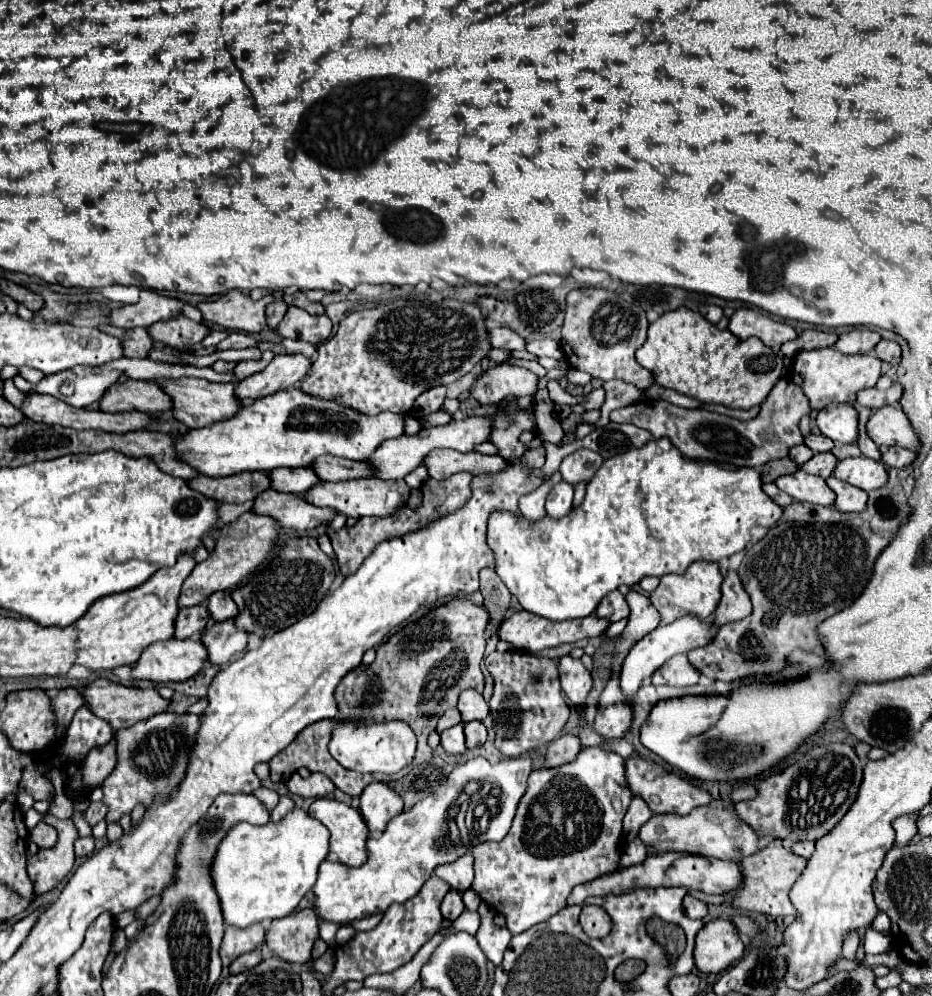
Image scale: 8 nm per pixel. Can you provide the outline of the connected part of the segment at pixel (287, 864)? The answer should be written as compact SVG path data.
M301 808L289 812L281 822L255 826L237 822L217 846L211 880L219 896L225 926L247 928L253 922L289 916L299 900L313 888L317 868L329 852L329 834L321 822L309 818Z

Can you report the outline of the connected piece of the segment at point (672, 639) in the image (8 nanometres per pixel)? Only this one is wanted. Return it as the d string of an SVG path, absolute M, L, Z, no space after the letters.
M695 616L689 618L679 618L671 624L665 626L657 626L653 632L649 632L647 636L643 636L625 656L623 664L621 664L621 672L619 672L619 682L621 682L621 692L623 696L631 698L633 694L637 694L637 690L641 688L643 680L653 676L653 672L663 666L663 662L667 662L669 658L673 658L675 654L687 654L689 650L701 648L707 642L711 642L713 634L711 634L711 620L703 622Z

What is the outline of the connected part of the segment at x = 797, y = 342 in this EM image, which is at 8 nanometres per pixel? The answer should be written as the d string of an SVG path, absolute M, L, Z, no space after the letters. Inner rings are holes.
M805 330L803 334L799 334L795 340L785 342L781 346L781 354L787 358L793 358L797 352L801 350L815 350L815 348L829 348L837 342L837 334L835 332L821 332L821 330Z

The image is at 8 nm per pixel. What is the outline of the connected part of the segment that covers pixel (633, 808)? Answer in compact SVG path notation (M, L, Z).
M633 798L627 814L625 814L625 820L623 820L623 838L625 842L631 842L637 838L639 834L639 828L651 818L651 810L645 806L643 800L639 798Z

